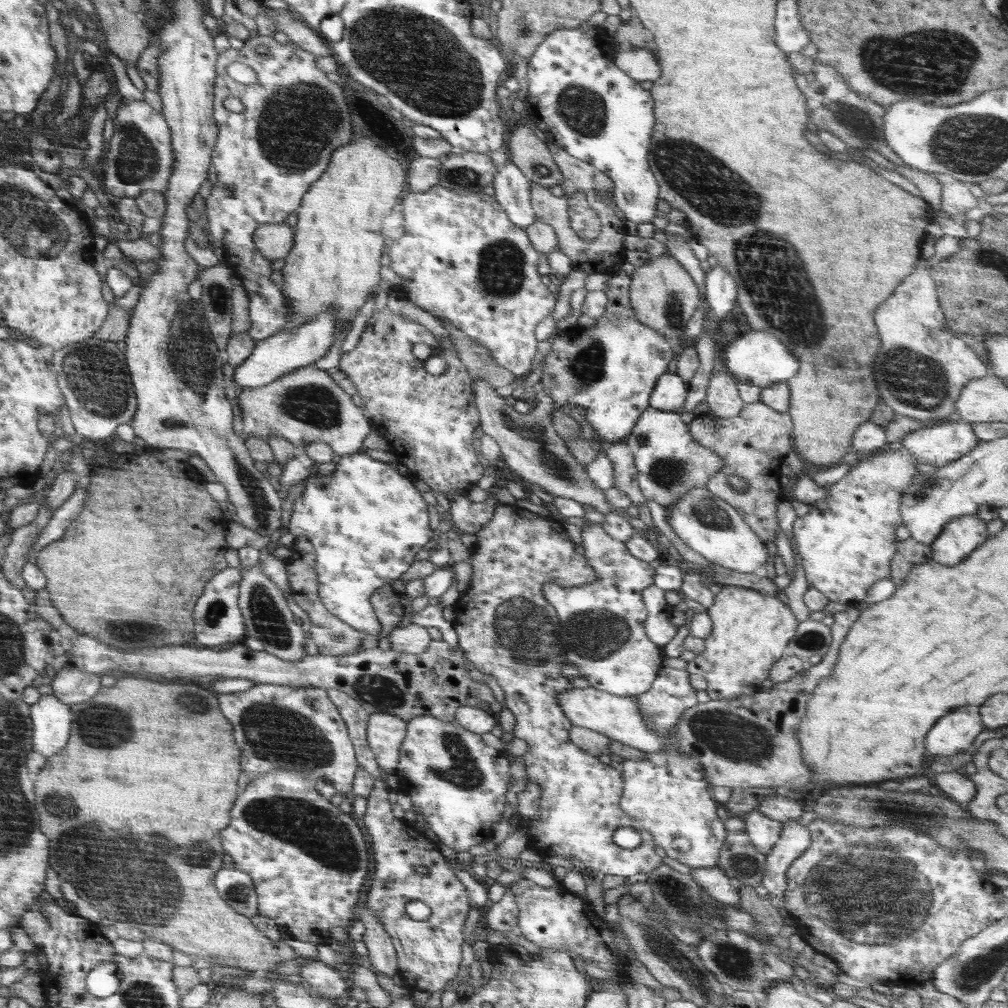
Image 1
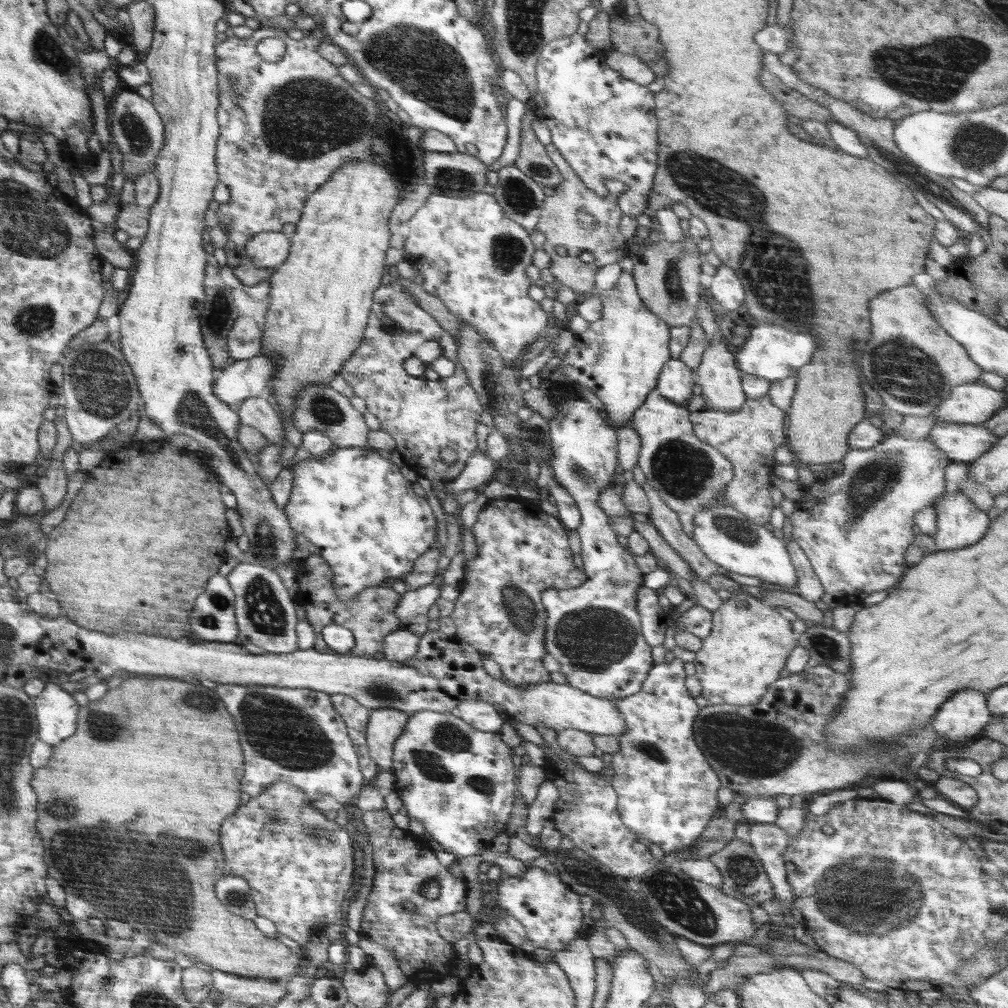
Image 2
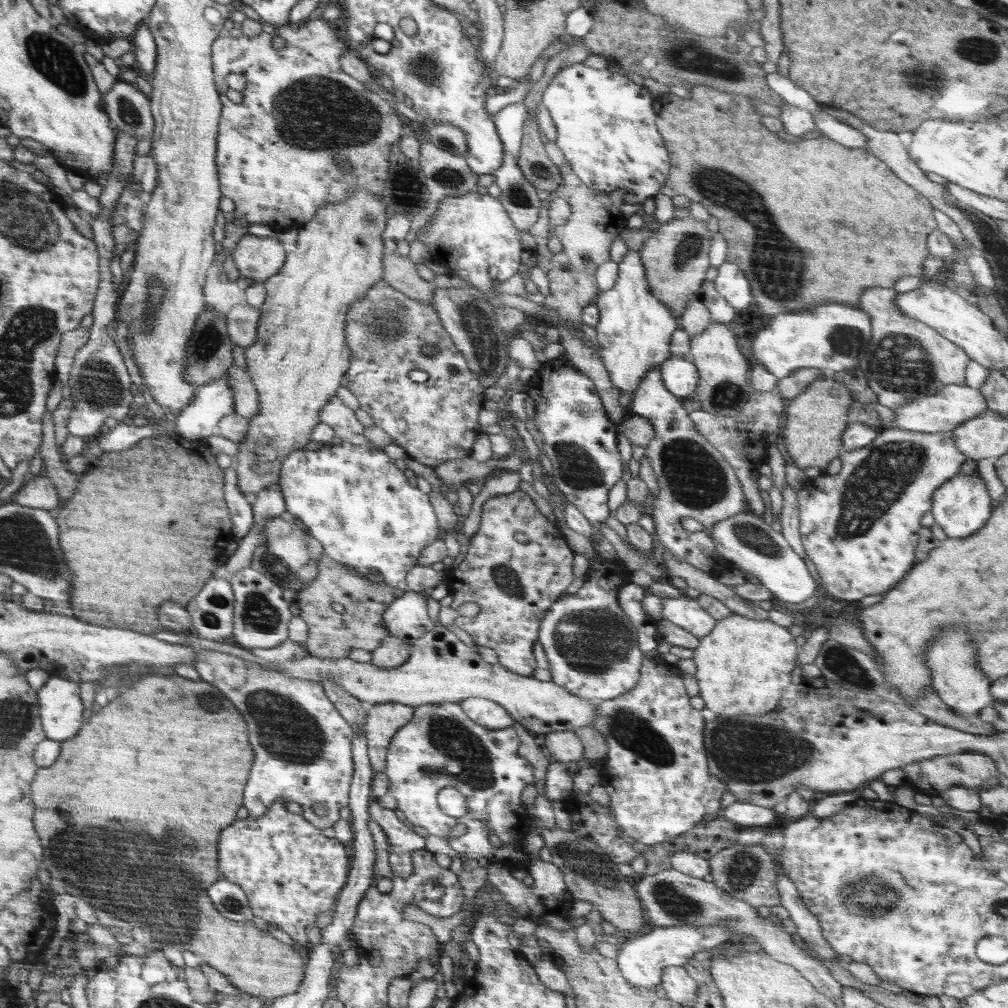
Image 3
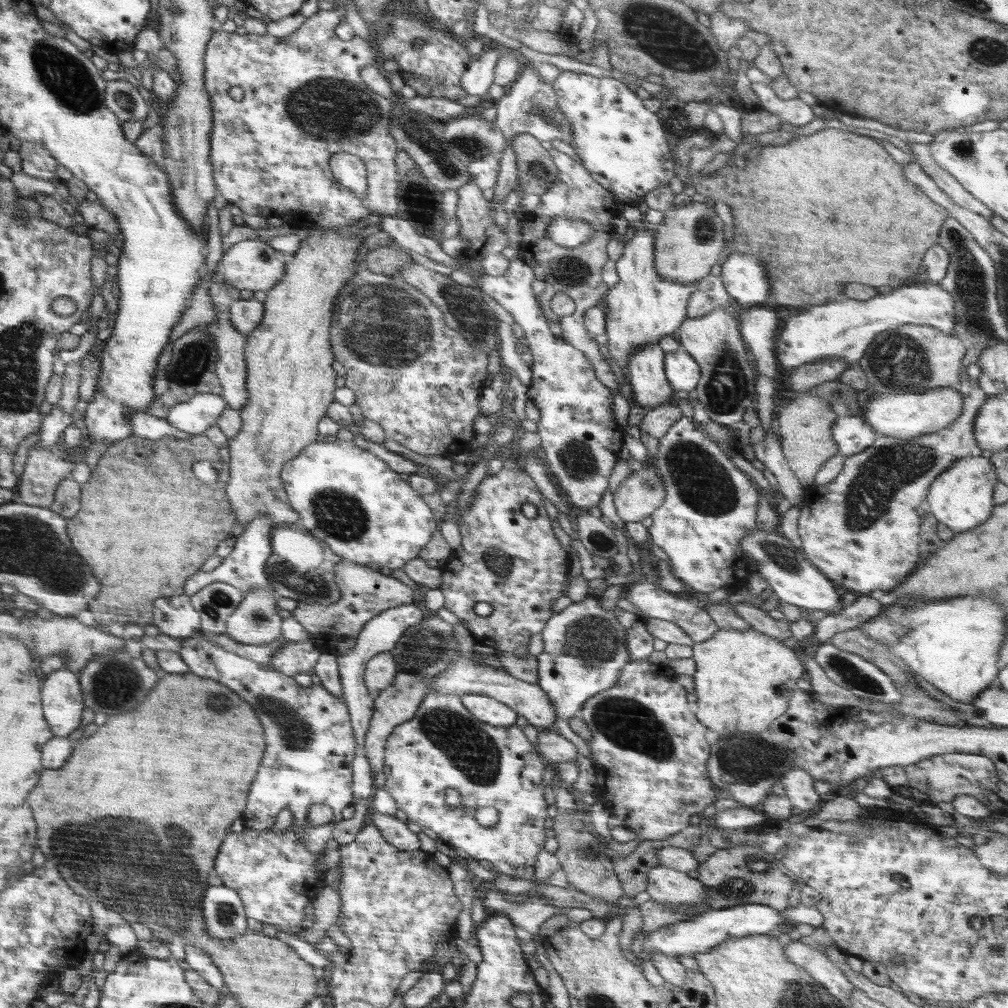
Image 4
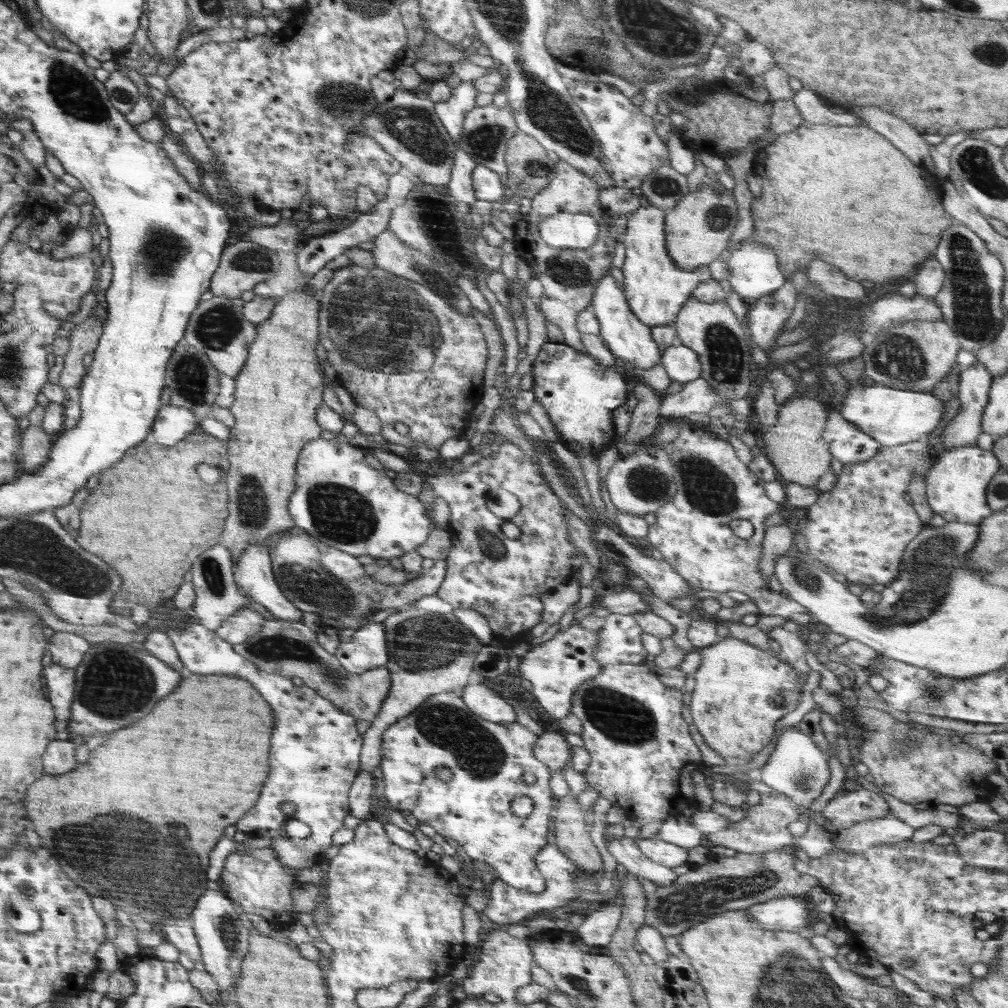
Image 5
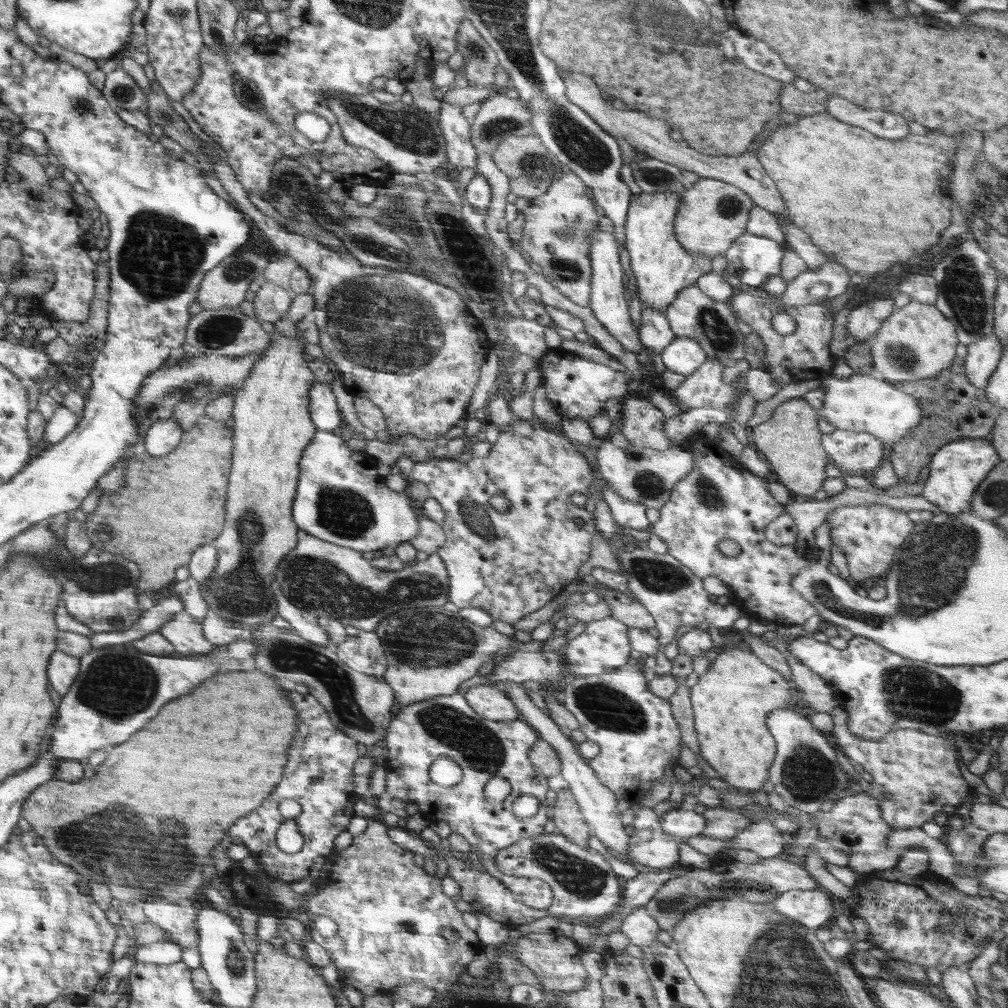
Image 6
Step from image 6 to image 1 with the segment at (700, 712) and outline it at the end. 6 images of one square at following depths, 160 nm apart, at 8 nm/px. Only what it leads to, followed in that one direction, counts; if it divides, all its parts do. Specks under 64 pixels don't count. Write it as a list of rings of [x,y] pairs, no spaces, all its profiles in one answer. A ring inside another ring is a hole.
[[[724,585],[721,587],[721,592],[714,596],[714,603],[712,603],[712,606],[706,610],[713,622],[713,629],[712,632],[710,632],[710,634],[705,638],[704,652],[697,654],[694,657],[694,660],[688,662],[688,668],[686,670],[689,674],[699,674],[700,676],[704,676],[707,682],[706,692],[708,693],[708,696],[710,696],[711,700],[738,698],[744,694],[746,696],[752,696],[753,694],[758,693],[761,690],[762,682],[764,682],[764,680],[767,679],[767,676],[769,676],[770,668],[772,668],[772,665],[784,654],[786,645],[795,635],[796,627],[799,625],[796,620],[796,616],[792,613],[792,611],[790,611],[790,607],[788,605],[784,605],[778,597],[762,595],[761,593],[743,587],[734,587],[731,585]]]

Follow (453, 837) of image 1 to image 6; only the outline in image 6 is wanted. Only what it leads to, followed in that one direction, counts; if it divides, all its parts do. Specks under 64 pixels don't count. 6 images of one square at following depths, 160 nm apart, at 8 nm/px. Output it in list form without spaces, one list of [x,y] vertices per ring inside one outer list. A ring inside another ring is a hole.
[[[456,692],[395,708],[385,737],[388,757],[384,767],[387,772],[386,791],[406,804],[414,802],[427,820],[447,822],[451,832],[464,836],[478,852],[488,874],[501,881],[512,893],[512,901],[542,910],[548,908],[553,899],[550,885],[538,878],[505,875],[496,868],[494,860],[496,853],[503,848],[542,834],[548,822],[548,778],[539,775],[529,759],[530,750],[540,738],[537,730],[524,720],[488,720],[473,709],[464,693]],[[438,757],[451,758],[460,765],[463,777],[458,784],[445,787],[432,782],[429,770]],[[494,777],[508,779],[511,786],[508,798],[498,805],[490,804],[482,794],[486,782]],[[523,794],[531,794],[539,802],[538,810],[525,819],[518,818],[512,810],[513,801]]]

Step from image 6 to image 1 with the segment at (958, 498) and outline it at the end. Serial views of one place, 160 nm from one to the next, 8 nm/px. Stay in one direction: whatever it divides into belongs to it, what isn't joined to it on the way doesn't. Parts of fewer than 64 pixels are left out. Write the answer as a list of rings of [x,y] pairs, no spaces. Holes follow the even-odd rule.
[[[958,516],[931,542],[933,560],[940,564],[958,564],[989,536],[984,520],[977,516]]]

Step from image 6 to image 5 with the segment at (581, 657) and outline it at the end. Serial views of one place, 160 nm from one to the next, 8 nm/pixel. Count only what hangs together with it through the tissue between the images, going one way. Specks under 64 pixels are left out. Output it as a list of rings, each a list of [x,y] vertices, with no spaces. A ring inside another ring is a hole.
[[[612,614],[606,617],[593,657],[602,667],[620,663],[642,663],[648,652],[642,646],[643,630],[632,615]]]

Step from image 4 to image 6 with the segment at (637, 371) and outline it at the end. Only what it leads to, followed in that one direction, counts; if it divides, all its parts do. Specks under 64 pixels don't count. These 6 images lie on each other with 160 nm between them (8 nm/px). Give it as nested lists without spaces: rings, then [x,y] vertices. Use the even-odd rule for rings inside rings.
[[[596,229],[589,234],[590,241],[590,262],[591,262],[591,297],[589,307],[593,310],[594,316],[605,326],[606,330],[622,346],[633,352],[640,354],[647,350],[640,339],[636,327],[632,325],[630,313],[628,313],[629,304],[624,299],[624,272],[622,271],[622,264],[620,263],[620,256],[618,254],[617,242],[614,235],[600,229]]]

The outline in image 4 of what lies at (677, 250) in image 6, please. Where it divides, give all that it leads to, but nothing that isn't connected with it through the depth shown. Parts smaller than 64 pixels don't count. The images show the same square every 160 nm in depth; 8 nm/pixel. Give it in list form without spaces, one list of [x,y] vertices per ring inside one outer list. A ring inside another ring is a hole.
[[[647,224],[643,230],[635,230],[634,237],[625,243],[624,254],[615,262],[618,284],[609,288],[605,294],[609,354],[626,374],[629,356],[635,350],[648,343],[657,343],[668,334],[676,334],[678,327],[687,318],[687,304],[693,292],[706,292],[716,306],[730,307],[729,294],[720,277],[708,275],[686,284],[663,279],[655,267],[654,242],[654,225]]]

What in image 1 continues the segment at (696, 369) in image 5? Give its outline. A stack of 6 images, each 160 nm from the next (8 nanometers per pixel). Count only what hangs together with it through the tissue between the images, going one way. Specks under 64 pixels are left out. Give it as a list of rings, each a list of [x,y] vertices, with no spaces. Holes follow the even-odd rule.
[[[666,371],[658,378],[650,395],[649,405],[666,412],[680,412],[685,403],[687,392],[688,387],[685,380],[682,380],[677,372]]]

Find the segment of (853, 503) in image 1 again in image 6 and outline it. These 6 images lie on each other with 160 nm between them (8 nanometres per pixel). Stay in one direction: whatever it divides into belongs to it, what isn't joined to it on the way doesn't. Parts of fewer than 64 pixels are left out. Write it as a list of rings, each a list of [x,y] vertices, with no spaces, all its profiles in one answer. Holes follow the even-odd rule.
[[[994,332],[987,334],[975,343],[967,345],[965,371],[969,381],[979,389],[984,389],[1000,362],[1003,353],[1001,340]],[[870,504],[838,508],[826,517],[824,524],[830,526],[832,544],[840,546],[846,554],[849,580],[859,584],[868,579],[886,577],[895,552],[912,532],[915,523],[908,518],[906,511]]]

